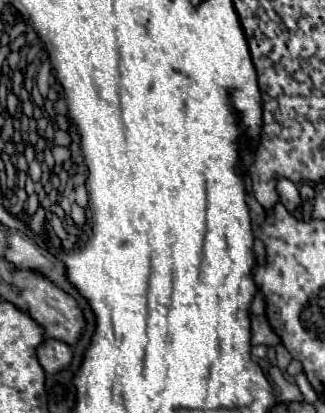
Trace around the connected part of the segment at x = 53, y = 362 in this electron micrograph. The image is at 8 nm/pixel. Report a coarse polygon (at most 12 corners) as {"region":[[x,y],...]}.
{"region":[[57,339],[37,347],[37,359],[47,373],[69,365],[73,353]]}

